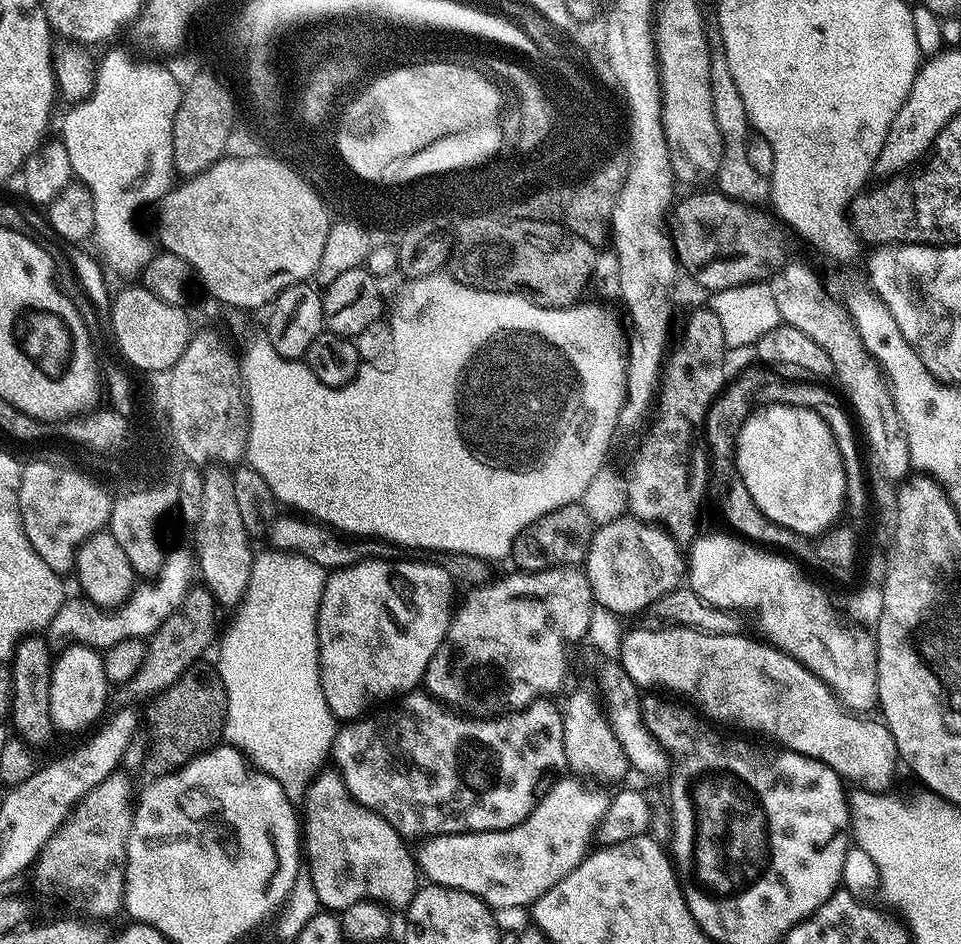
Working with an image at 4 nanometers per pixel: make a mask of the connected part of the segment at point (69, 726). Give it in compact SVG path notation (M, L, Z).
M81 644L63 649L55 657L50 678L50 714L56 729L61 733L87 733L105 715L108 691L110 685L104 673L104 657L97 649Z

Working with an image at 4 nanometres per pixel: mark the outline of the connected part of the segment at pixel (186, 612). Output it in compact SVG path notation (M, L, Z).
M205 586L189 588L178 610L174 610L174 614L170 614L170 618L166 618L166 622L162 622L162 626L158 626L158 630L147 641L146 658L142 666L138 666L138 674L134 674L134 678L119 689L120 696L124 699L121 701L136 702L132 700L138 700L142 696L151 698L157 692L173 687L183 677L185 670L203 657L200 655L211 646L212 639L213 644L217 639L216 608L218 609L218 601L211 589Z

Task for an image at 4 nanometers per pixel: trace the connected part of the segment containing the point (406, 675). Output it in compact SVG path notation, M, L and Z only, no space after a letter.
M432 562L432 570L424 570L424 572L426 572L424 578L414 578L416 588L418 588L418 596L416 596L414 604L420 606L420 610L424 610L424 612L416 612L414 618L410 618L412 614L406 614L406 620L392 618L392 612L390 612L390 608L392 608L392 600L394 600L396 596L392 594L390 586L388 586L388 582L386 582L388 564L384 568L378 568L380 572L384 570L384 576L376 576L376 578L372 578L374 570L376 570L376 568L372 568L372 566L361 566L360 563L358 563L333 571L324 581L324 593L320 599L320 609L318 610L318 618L316 619L316 637L318 638L318 646L320 647L320 681L322 682L322 694L326 694L326 702L330 706L332 715L340 722L361 719L361 717L371 709L368 707L371 706L372 702L376 701L378 698L390 698L392 696L397 696L398 698L403 694L419 689L424 679L424 675L426 674L426 670L434 658L434 654L442 646L442 642L446 638L448 627L452 621L452 614L454 611L454 600L452 604L452 586L454 586L454 579L444 566L441 566L439 570L434 570L434 562Z

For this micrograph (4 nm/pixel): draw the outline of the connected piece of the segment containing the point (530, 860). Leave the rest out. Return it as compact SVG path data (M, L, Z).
M561 778L534 806L530 815L518 822L518 826L498 830L497 832L459 832L453 836L434 836L423 841L418 848L418 868L428 875L427 879L444 888L462 890L466 894L474 894L483 900L489 908L524 908L536 903L546 890L558 886L570 870L574 870L588 855L594 842L596 827L608 809L609 793L594 792L579 779Z

